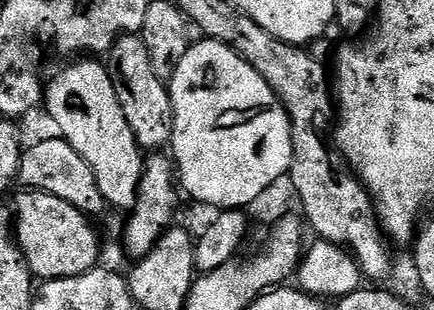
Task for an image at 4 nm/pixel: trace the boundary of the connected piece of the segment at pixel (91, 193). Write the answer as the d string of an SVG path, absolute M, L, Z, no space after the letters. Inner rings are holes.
M60 136L52 137L35 143L30 150L28 147L22 153L20 181L22 183L25 181L26 187L42 190L51 196L59 196L59 200L67 200L67 204L90 215L96 216L97 213L100 215L106 209L107 203L99 192L99 184L95 184L95 172L91 172L87 160L83 160L83 156L79 156L79 152L75 152L75 148L71 148L69 142Z

